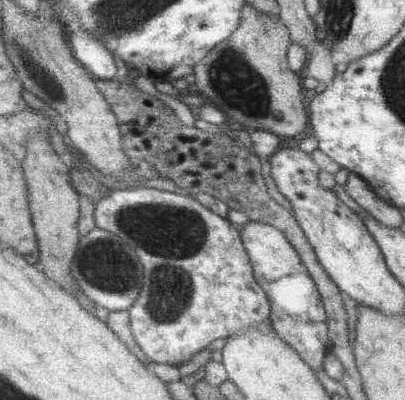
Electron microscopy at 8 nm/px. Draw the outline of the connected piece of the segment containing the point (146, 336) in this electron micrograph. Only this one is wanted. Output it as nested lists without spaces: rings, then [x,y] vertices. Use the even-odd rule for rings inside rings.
[[[139,186],[137,188],[117,187],[116,189],[112,189],[109,196],[103,196],[96,202],[94,220],[97,228],[118,235],[125,243],[131,245],[140,257],[142,266],[144,267],[142,290],[127,313],[130,318],[130,328],[133,332],[135,341],[139,344],[143,353],[149,356],[152,364],[169,363],[179,366],[188,362],[195,353],[199,353],[199,351],[203,351],[203,349],[213,346],[219,339],[223,338],[225,340],[226,337],[240,334],[247,328],[255,328],[261,330],[263,333],[273,332],[276,334],[274,329],[272,329],[272,325],[270,325],[271,306],[264,289],[255,279],[252,268],[253,264],[242,242],[240,234],[241,228],[227,221],[227,218],[221,217],[221,215],[217,215],[204,205],[201,205],[195,197],[180,193],[179,191],[164,191],[146,186]]]

